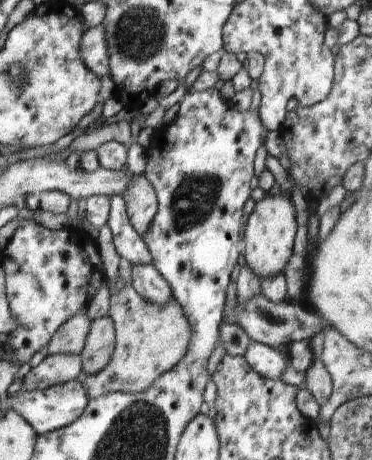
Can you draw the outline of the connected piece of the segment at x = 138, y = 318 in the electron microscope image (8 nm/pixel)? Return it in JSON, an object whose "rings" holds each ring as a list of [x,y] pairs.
{"rings":[[[119,278],[110,289],[110,304],[108,316],[114,323],[116,337],[110,362],[96,374],[81,373],[77,377],[89,400],[109,392],[134,394],[145,391],[165,370],[179,363],[190,340],[189,322],[175,298],[167,306],[155,305],[139,296],[132,285],[125,285]]]}

